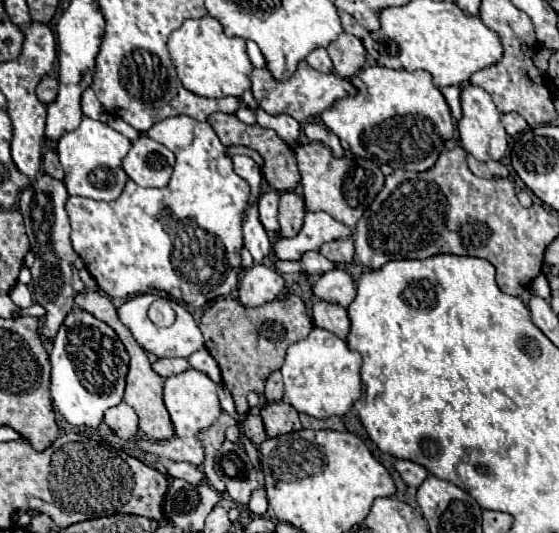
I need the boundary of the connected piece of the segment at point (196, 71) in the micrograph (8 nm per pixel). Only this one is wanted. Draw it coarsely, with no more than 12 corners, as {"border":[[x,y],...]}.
{"border":[[215,18],[185,20],[167,48],[189,92],[241,96],[245,40]]}

